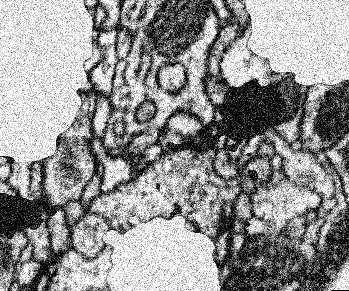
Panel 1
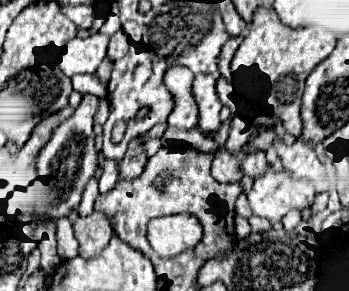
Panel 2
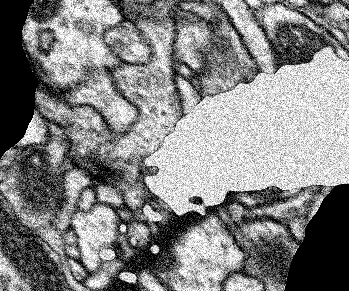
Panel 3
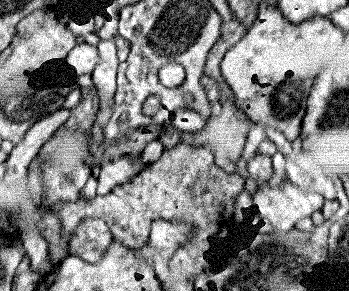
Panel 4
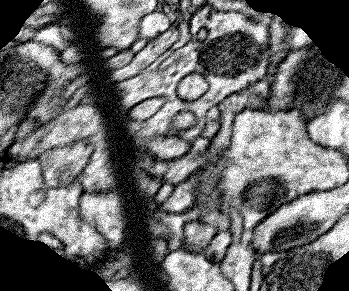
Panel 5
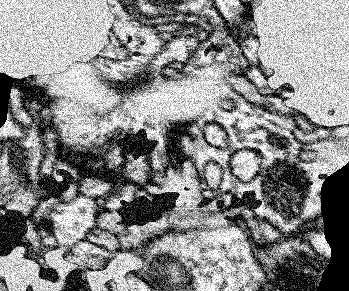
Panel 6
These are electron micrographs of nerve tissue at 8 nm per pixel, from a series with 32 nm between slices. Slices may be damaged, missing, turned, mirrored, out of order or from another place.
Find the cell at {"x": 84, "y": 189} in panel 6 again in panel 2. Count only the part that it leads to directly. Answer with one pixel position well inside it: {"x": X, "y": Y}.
{"x": 243, "y": 208}

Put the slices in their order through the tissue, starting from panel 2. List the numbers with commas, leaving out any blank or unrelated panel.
2, 1, 4, 3, 5, 6

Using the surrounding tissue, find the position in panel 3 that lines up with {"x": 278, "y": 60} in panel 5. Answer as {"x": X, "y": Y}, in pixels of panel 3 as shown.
{"x": 270, "y": 213}

